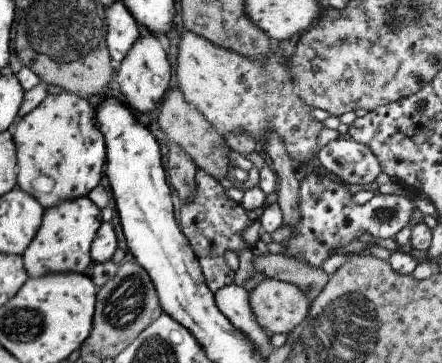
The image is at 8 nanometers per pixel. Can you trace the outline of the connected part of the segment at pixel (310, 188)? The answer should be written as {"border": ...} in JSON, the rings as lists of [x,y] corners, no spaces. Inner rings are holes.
{"border":[[[309,173],[299,183],[297,207],[301,221],[297,223],[293,237],[282,245],[287,248],[288,257],[319,268],[335,249],[357,240],[361,233],[367,233],[373,239],[393,239],[405,225],[410,227],[409,218],[416,209],[409,197],[399,195],[373,195],[363,205],[355,205],[347,197],[345,185],[317,173]]]}

